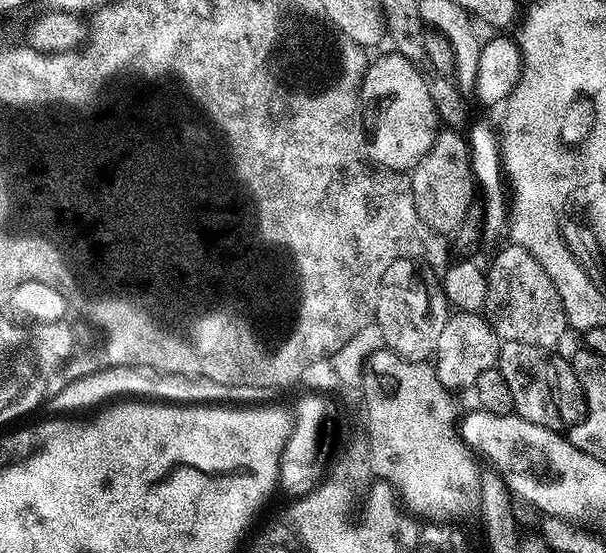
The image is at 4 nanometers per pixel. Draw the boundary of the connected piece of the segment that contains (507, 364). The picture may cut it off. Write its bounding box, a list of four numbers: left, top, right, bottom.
[498,341,586,431]

